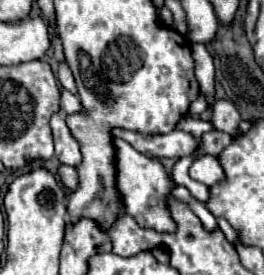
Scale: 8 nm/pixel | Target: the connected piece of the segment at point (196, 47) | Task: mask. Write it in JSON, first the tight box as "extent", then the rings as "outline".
{"extent":[191,44,215,108],"outline":[[[193,44],[191,50],[193,50],[193,60],[195,60],[195,76],[199,80],[201,92],[207,94],[207,105],[208,108],[211,108],[213,106],[213,96],[215,96],[215,86],[213,86],[213,80],[215,80],[213,58],[207,52],[205,44]]]}

